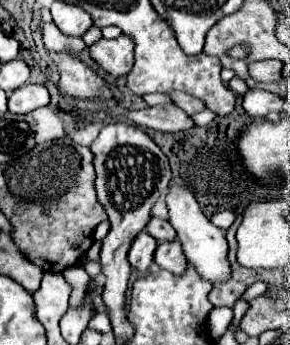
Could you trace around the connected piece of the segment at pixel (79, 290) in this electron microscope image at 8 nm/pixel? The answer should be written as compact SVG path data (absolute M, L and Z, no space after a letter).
M77 267L67 268L63 272L63 276L72 286L72 292L69 298L69 307L78 308L82 304L90 277L85 270Z

